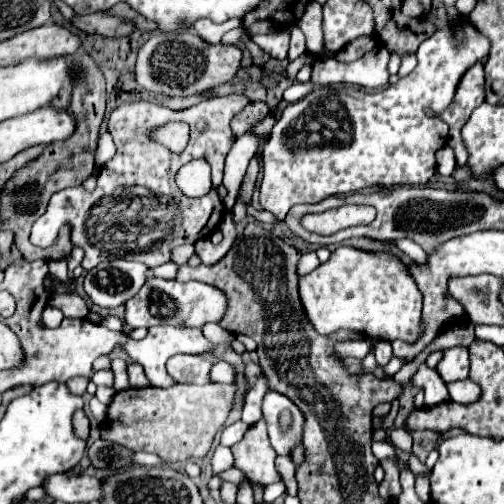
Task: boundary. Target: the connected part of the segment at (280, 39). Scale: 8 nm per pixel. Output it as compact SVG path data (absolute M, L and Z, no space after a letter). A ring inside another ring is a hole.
M283 30L271 32L271 34L261 34L261 36L251 36L251 40L261 46L269 56L277 58L277 60L285 60L287 58L287 50L289 50L289 34Z

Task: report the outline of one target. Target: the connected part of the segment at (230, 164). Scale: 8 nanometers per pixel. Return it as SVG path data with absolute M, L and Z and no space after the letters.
M243 134L241 138L235 140L231 152L227 154L227 160L225 160L225 178L223 178L223 184L225 188L229 190L227 196L223 198L225 206L231 210L233 204L235 204L235 198L237 198L237 190L243 182L243 176L245 176L245 170L251 162L251 158L255 156L257 152L257 138L253 134Z

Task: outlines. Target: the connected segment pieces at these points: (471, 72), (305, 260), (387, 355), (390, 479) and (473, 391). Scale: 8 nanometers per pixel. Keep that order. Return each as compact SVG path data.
M477 62L471 66L459 82L453 104L441 114L441 118L449 124L449 146L455 150L457 166L465 166L467 152L461 140L461 128L469 120L471 112L485 102L485 74L483 64Z
M307 252L307 254L301 256L301 260L299 260L299 268L297 268L297 270L299 270L301 276L305 276L305 274L313 272L319 264L321 264L321 262L319 262L317 254L315 254L315 252Z
M377 342L375 348L373 348L373 354L375 354L375 358L377 358L379 368L383 368L383 366L391 360L391 356L393 356L393 348L391 348L389 342Z
M383 460L381 466L385 468L385 477L379 484L379 494L387 502L395 500L401 492L401 484L399 484L399 470L395 466L393 460Z
M457 380L457 382L447 382L447 390L451 400L459 400L463 404L473 402L479 398L479 386L471 380Z

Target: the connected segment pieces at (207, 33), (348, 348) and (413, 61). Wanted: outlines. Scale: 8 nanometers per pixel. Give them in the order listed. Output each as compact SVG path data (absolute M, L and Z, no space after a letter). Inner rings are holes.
M237 18L237 20L227 20L227 22L223 22L223 24L215 24L215 22L211 22L211 20L197 20L197 22L193 24L193 28L195 28L197 36L199 36L201 40L205 40L207 44L219 44L219 40L221 40L221 36L223 36L225 32L229 32L229 30L241 26L241 24L243 24L243 22L241 22L239 18Z
M357 340L357 342L345 342L345 344L337 344L337 352L341 356L353 356L353 358L365 358L371 352L371 344L367 344L365 340Z
M405 52L401 56L401 68L399 68L399 76L407 76L413 68L417 66L417 58L413 52Z

